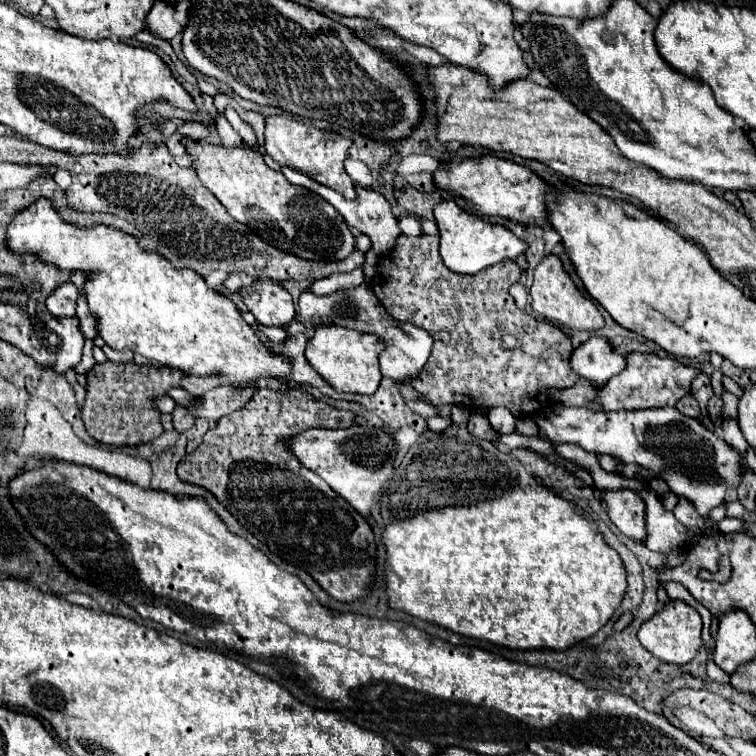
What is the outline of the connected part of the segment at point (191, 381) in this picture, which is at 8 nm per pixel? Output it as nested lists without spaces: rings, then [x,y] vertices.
[[[187,376],[183,378],[183,384],[179,384],[183,390],[187,390],[191,396],[199,398],[203,396],[207,390],[215,388],[215,384],[221,384],[217,376],[205,376],[205,378],[197,378],[197,376]]]

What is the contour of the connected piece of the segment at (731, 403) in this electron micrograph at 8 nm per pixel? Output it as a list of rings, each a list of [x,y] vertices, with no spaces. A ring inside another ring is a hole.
[[[725,390],[721,398],[723,398],[723,418],[737,418],[737,402],[739,402],[737,396]]]

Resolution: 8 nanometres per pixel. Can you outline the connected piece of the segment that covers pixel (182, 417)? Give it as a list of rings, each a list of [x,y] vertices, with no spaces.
[[[177,406],[177,408],[173,410],[171,418],[173,418],[173,426],[175,426],[177,432],[189,430],[189,428],[193,426],[193,422],[195,422],[195,418],[191,416],[191,412],[189,412],[187,408],[183,408],[183,406]]]

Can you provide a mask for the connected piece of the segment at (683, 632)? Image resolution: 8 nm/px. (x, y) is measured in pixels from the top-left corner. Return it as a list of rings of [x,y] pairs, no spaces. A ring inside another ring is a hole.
[[[669,600],[651,620],[647,620],[641,628],[639,628],[639,640],[641,644],[659,660],[669,662],[669,664],[687,664],[689,660],[695,658],[697,650],[701,648],[701,616],[699,612],[685,604],[683,600]]]

